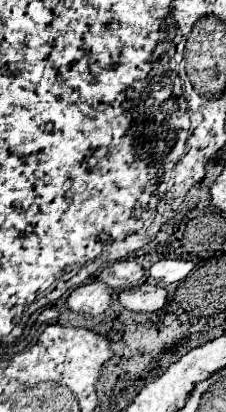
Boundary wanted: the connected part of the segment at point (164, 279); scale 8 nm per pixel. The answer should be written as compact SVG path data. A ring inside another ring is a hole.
M160 260L156 264L152 264L148 270L146 270L146 276L158 284L158 286L168 286L176 280L182 280L188 276L188 272L194 268L196 264L194 262L188 262L188 260Z

